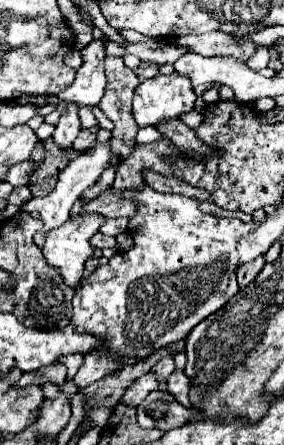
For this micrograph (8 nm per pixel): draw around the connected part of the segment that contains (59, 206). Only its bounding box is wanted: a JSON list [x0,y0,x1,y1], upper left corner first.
[26,141,112,235]

